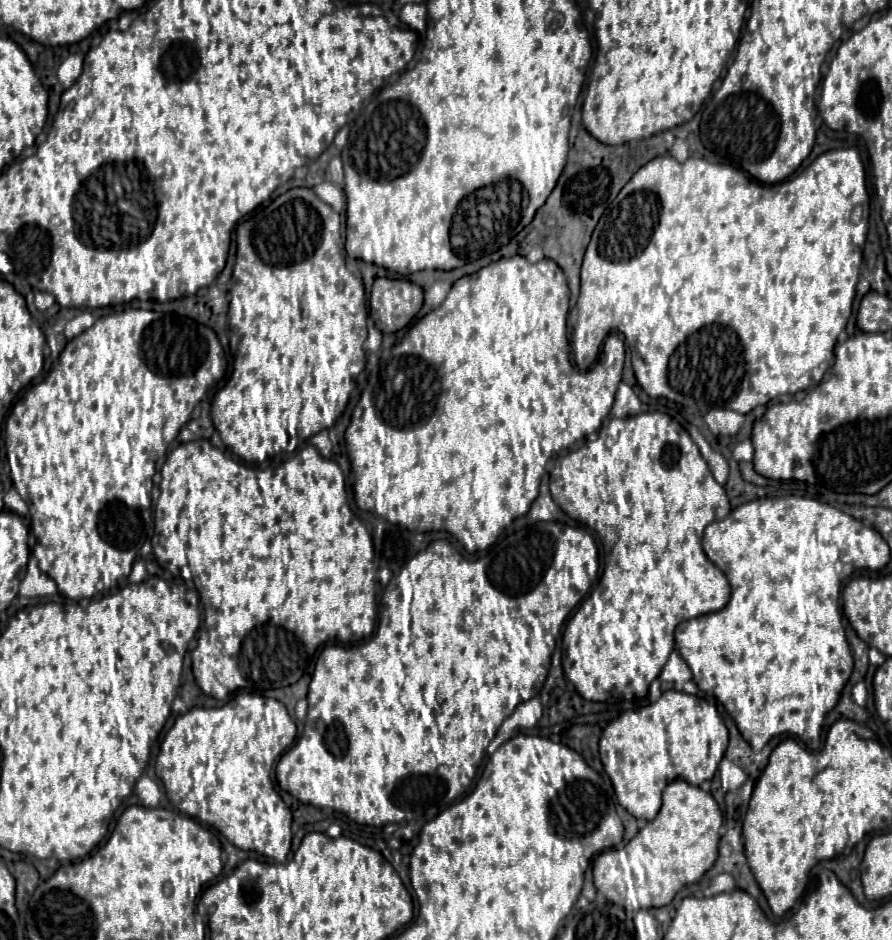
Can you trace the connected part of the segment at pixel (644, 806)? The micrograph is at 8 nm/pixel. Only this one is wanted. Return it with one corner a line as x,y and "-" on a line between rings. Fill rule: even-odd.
668,690
646,706
614,718
600,738
600,760
612,780
618,802
634,816
652,820
662,804
662,788
682,776
690,784
712,780
728,746
728,730
716,706
704,698

